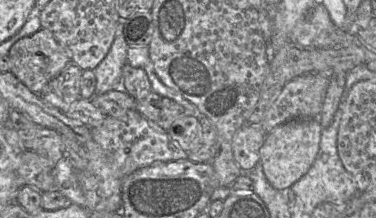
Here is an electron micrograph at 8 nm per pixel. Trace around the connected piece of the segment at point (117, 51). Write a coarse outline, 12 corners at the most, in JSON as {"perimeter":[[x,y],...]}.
{"perimeter":[[119,20],[107,55],[93,70],[95,95],[125,91],[128,48]]}

